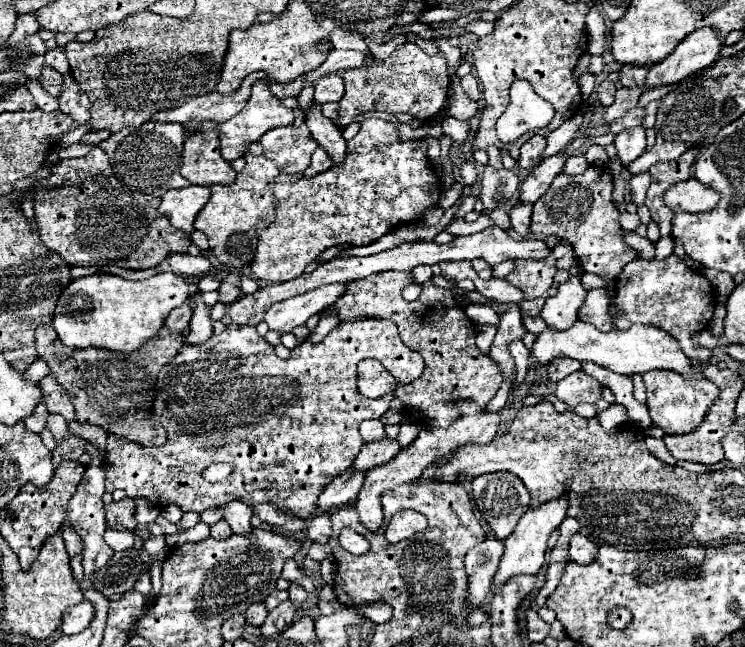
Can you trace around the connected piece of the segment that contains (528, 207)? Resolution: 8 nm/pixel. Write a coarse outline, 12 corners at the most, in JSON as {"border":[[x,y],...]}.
{"border":[[516,203],[512,229],[526,239],[542,239],[530,231],[532,203]]}

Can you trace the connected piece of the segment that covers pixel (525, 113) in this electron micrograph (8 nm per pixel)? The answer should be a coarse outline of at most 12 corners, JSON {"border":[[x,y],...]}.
{"border":[[528,81],[510,87],[510,105],[496,123],[498,138],[512,143],[546,127],[552,103]]}

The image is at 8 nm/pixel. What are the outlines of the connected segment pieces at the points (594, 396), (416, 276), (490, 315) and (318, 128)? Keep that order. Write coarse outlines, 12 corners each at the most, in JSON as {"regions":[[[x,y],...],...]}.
{"regions":[[[584,371],[556,385],[568,405],[596,403],[604,385]],[[428,265],[412,269],[412,281],[422,285],[432,279]],[[478,305],[464,309],[476,325],[498,327],[500,317],[492,307]],[[312,103],[306,125],[312,137],[330,153],[332,163],[344,163],[342,129]]]}

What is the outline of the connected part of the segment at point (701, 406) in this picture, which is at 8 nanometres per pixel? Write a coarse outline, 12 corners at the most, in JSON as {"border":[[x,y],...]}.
{"border":[[648,371],[646,407],[664,433],[684,435],[718,399],[696,375]]}

